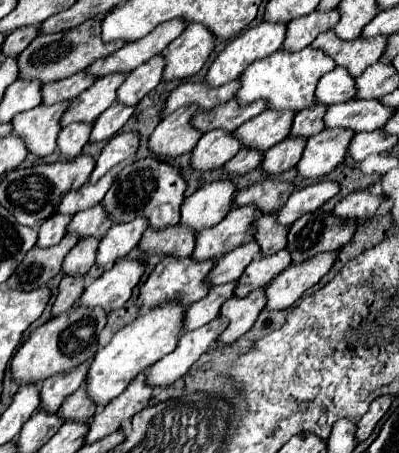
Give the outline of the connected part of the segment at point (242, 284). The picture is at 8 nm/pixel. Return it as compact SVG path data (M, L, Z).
M283 249L275 255L255 257L255 261L251 261L251 265L241 275L239 285L235 289L235 297L247 297L253 289L269 285L271 279L275 279L289 265L291 265L291 255L287 249Z

